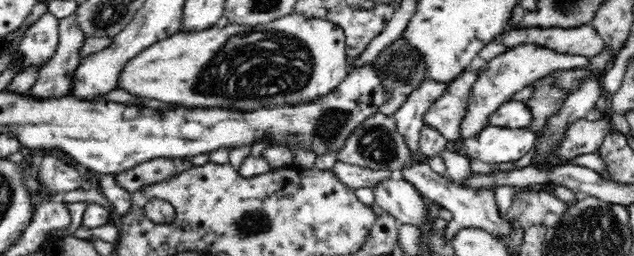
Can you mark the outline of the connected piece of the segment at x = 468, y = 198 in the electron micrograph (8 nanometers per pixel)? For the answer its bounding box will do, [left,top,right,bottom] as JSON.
[397,163,511,240]

